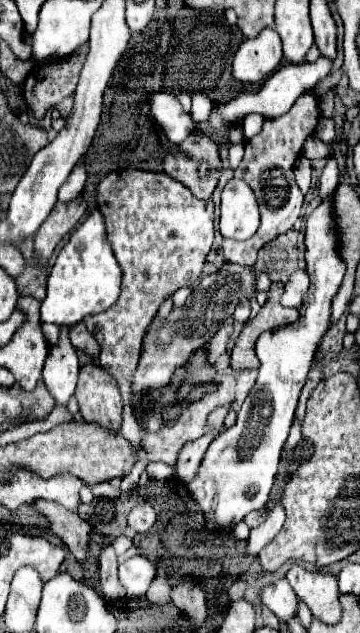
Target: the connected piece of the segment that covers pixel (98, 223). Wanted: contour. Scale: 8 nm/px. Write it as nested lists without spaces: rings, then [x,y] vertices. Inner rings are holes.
[[[95,209],[81,223],[81,227],[77,227],[69,243],[57,255],[57,261],[49,273],[47,297],[41,305],[41,321],[65,327],[77,325],[87,315],[109,309],[117,301],[119,289],[121,289],[121,269],[119,263],[115,261],[111,245],[107,243],[103,215],[99,213],[99,209]]]

